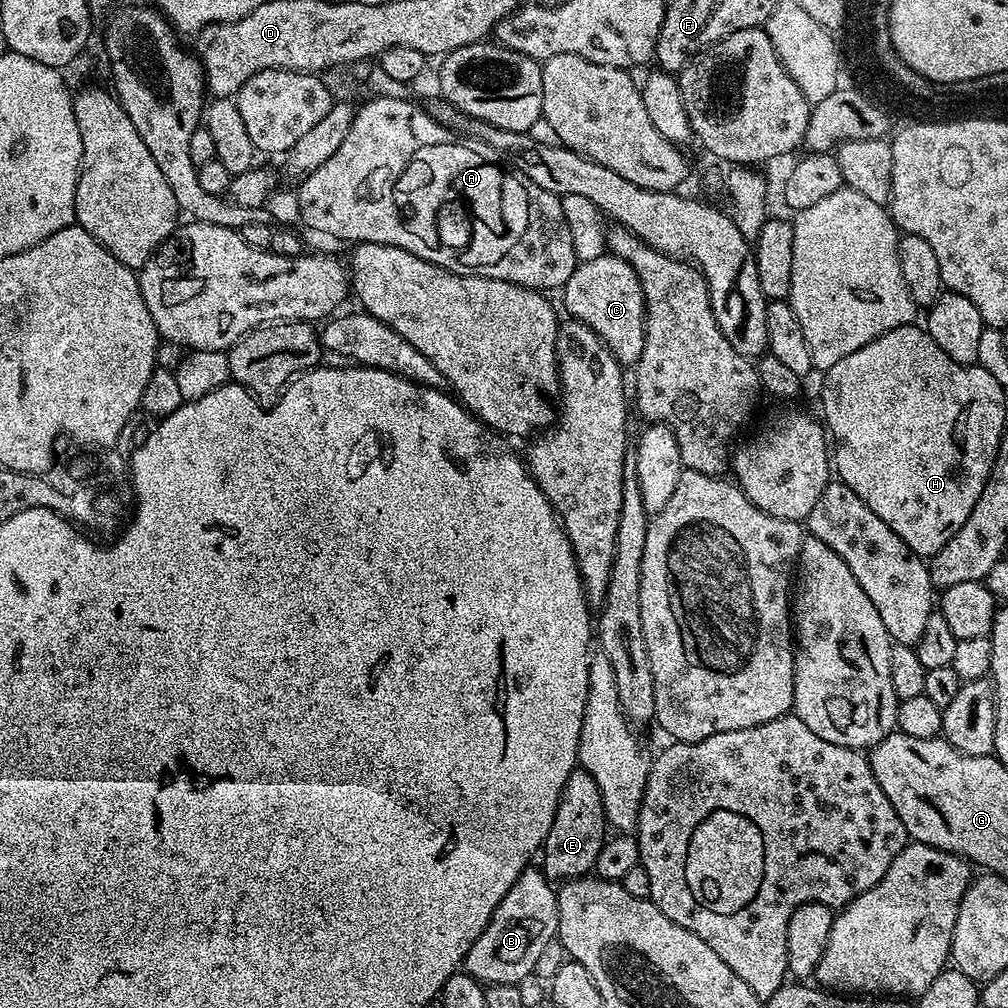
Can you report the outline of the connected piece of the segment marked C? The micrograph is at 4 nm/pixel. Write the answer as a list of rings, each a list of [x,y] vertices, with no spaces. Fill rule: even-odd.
[[[603,254],[577,263],[574,274],[564,283],[564,308],[573,320],[581,320],[612,351],[622,366],[634,366],[644,349],[644,291],[638,274],[622,258]]]

